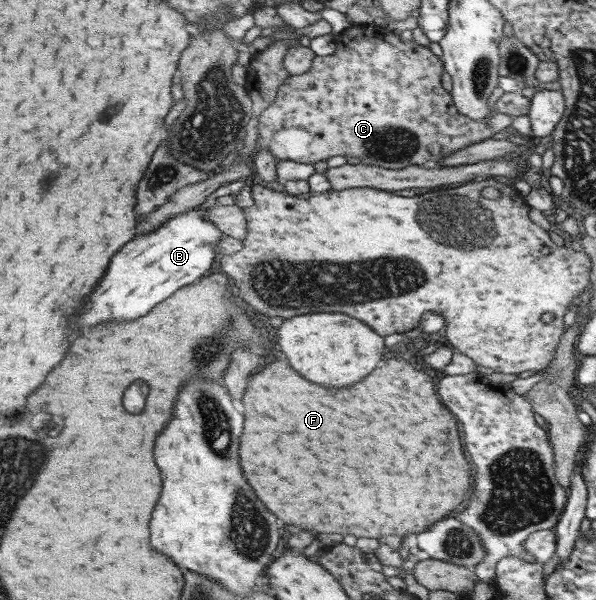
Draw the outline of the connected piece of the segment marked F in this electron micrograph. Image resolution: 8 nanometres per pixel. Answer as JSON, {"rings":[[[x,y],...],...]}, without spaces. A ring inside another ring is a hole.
{"rings":[[[412,355],[405,359],[402,359],[401,356],[386,359],[372,371],[368,378],[364,378],[364,382],[346,386],[342,390],[338,388],[338,398],[336,398],[336,388],[326,388],[326,386],[306,380],[298,370],[294,370],[290,366],[288,358],[280,357],[276,362],[268,364],[262,372],[252,376],[241,402],[244,408],[244,430],[240,436],[238,456],[240,456],[242,474],[248,480],[248,484],[254,488],[258,498],[262,498],[264,506],[284,524],[300,526],[300,528],[308,528],[308,530],[332,532],[332,534],[338,532],[342,536],[354,535],[356,538],[379,539],[386,535],[400,535],[402,538],[411,536],[413,539],[414,536],[425,532],[434,524],[450,518],[456,512],[456,508],[467,500],[466,494],[472,484],[472,472],[470,472],[470,462],[464,456],[462,438],[458,436],[460,422],[456,420],[456,415],[440,402],[437,386],[432,380],[432,376],[428,376],[428,371],[422,370],[422,365]],[[336,406],[338,406],[338,434],[336,434],[336,422],[334,422]]]}

